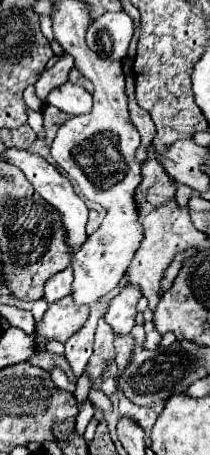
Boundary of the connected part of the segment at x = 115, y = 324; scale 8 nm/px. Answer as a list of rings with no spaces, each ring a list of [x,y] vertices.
[[[121,284],[119,294],[109,300],[109,308],[105,312],[107,324],[117,334],[127,334],[135,326],[135,314],[137,314],[137,300],[141,296],[141,286],[137,284]]]

